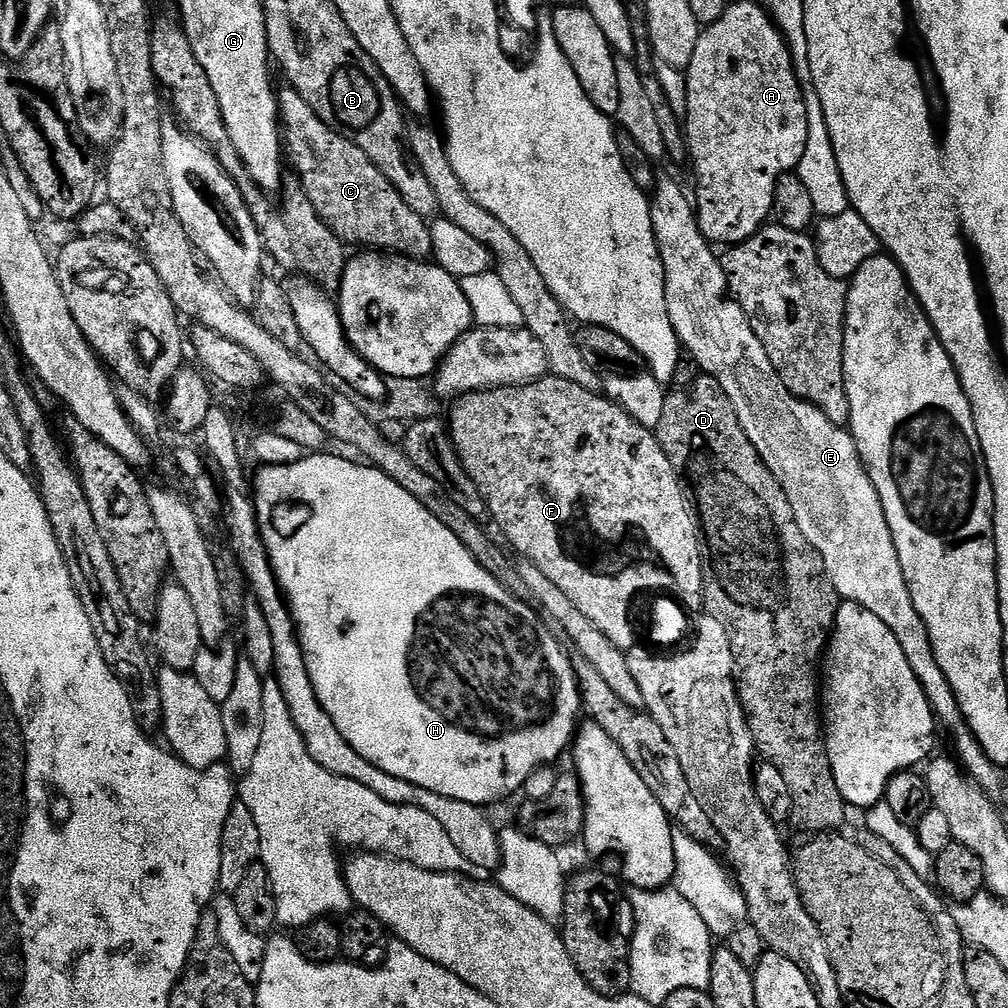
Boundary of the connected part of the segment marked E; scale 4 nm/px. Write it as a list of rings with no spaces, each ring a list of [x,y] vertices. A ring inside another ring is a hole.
[[[664,176],[656,184],[656,193],[653,191],[650,196],[650,203],[652,205],[652,226],[653,232],[656,235],[656,244],[660,248],[660,257],[662,258],[662,266],[664,267],[664,281],[668,287],[668,313],[670,314],[670,322],[674,326],[676,336],[680,339],[683,351],[688,352],[696,359],[696,364],[700,367],[699,371],[705,376],[712,376],[718,382],[718,386],[722,386],[722,390],[726,390],[726,394],[730,398],[730,402],[736,408],[738,414],[738,422],[742,422],[742,430],[746,430],[746,438],[750,438],[750,442],[754,446],[754,450],[758,450],[758,454],[762,458],[762,462],[769,468],[776,476],[776,481],[782,486],[782,490],[786,494],[786,498],[792,503],[792,509],[794,510],[794,518],[798,522],[798,530],[802,530],[802,534],[806,538],[806,542],[810,542],[810,546],[814,551],[820,555],[822,562],[826,566],[828,571],[828,577],[830,582],[834,582],[836,592],[840,595],[841,601],[850,604],[861,604],[866,610],[870,610],[870,614],[878,614],[878,618],[882,618],[882,622],[886,622],[886,626],[890,626],[890,630],[894,630],[894,638],[898,638],[898,642],[902,646],[902,650],[906,654],[906,658],[910,662],[910,666],[914,670],[914,674],[918,678],[918,682],[924,687],[924,693],[930,703],[932,703],[932,711],[936,713],[937,721],[941,725],[944,724],[948,728],[952,728],[952,736],[956,739],[956,748],[960,751],[958,755],[959,761],[966,769],[967,775],[971,776],[985,793],[989,797],[997,798],[1004,792],[1004,780],[1002,777],[1001,769],[990,762],[990,758],[986,758],[986,754],[982,750],[982,746],[978,746],[978,742],[974,738],[974,734],[968,729],[967,724],[964,722],[964,715],[960,713],[960,707],[956,704],[954,694],[950,690],[950,682],[946,682],[946,674],[942,674],[942,666],[938,666],[938,662],[934,658],[934,650],[932,649],[932,634],[926,630],[926,626],[922,622],[922,618],[918,614],[918,610],[914,610],[914,602],[910,598],[910,590],[906,586],[906,578],[902,578],[902,566],[900,565],[900,549],[894,546],[894,538],[892,537],[892,525],[886,522],[886,514],[882,510],[882,502],[878,498],[878,490],[876,489],[876,483],[868,476],[868,469],[864,467],[864,462],[861,460],[856,444],[852,440],[852,433],[847,427],[830,422],[830,418],[826,418],[826,414],[822,414],[820,408],[815,408],[812,404],[809,404],[806,400],[799,400],[795,394],[788,389],[782,382],[782,378],[774,370],[774,366],[770,362],[770,358],[766,354],[766,350],[762,346],[762,342],[758,342],[758,334],[754,334],[754,330],[750,326],[750,322],[746,318],[746,314],[742,310],[742,306],[737,304],[735,299],[730,295],[728,291],[728,279],[723,272],[723,266],[721,264],[721,257],[712,253],[714,251],[713,245],[704,237],[702,230],[700,229],[700,223],[696,221],[696,209],[693,201],[684,193],[684,188],[676,180],[671,180],[670,177]],[[690,258],[696,258],[696,262],[699,266],[699,272],[696,273],[693,278],[686,274],[681,274],[682,269],[686,262]]]

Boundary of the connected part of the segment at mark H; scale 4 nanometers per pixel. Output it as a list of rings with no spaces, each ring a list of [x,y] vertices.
[[[308,454],[291,464],[273,462],[257,474],[256,482],[254,478],[258,526],[266,542],[269,562],[292,614],[318,702],[326,714],[330,714],[334,726],[338,726],[342,738],[350,742],[355,752],[394,778],[402,778],[434,794],[477,806],[489,806],[495,800],[504,800],[515,792],[519,793],[536,768],[555,765],[555,760],[567,748],[569,751],[578,731],[582,701],[570,656],[560,649],[551,630],[532,613],[533,605],[509,594],[472,557],[470,550],[462,546],[459,538],[450,534],[450,530],[446,530],[446,526],[442,526],[442,522],[438,522],[438,518],[434,518],[434,514],[430,514],[418,498],[406,494],[394,478],[364,462],[355,464],[340,456],[320,455],[324,454]]]

